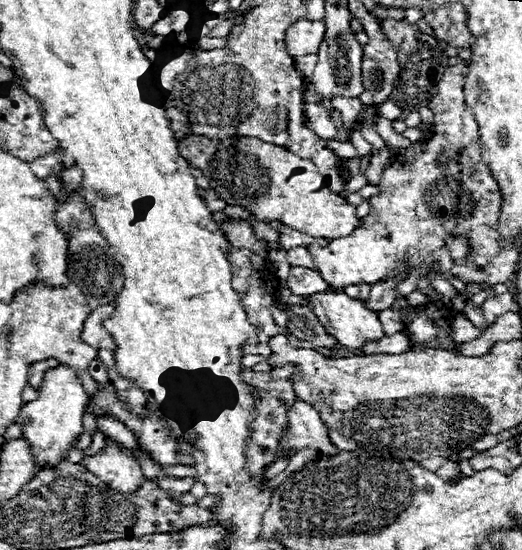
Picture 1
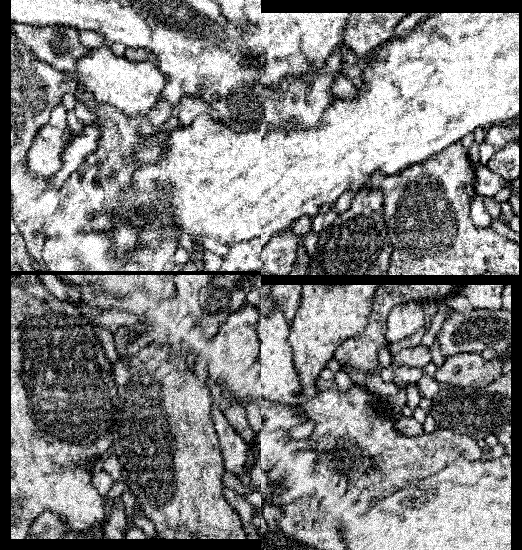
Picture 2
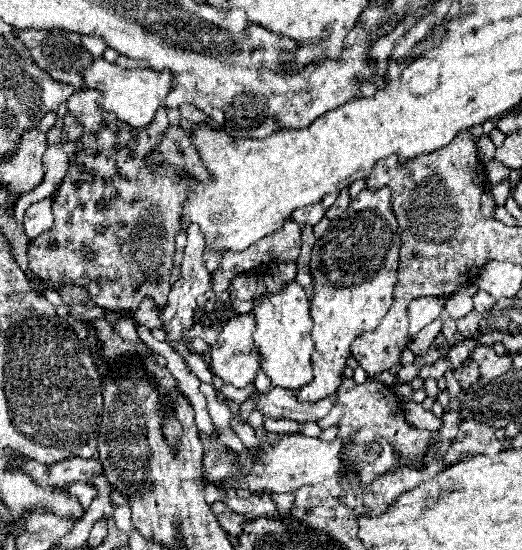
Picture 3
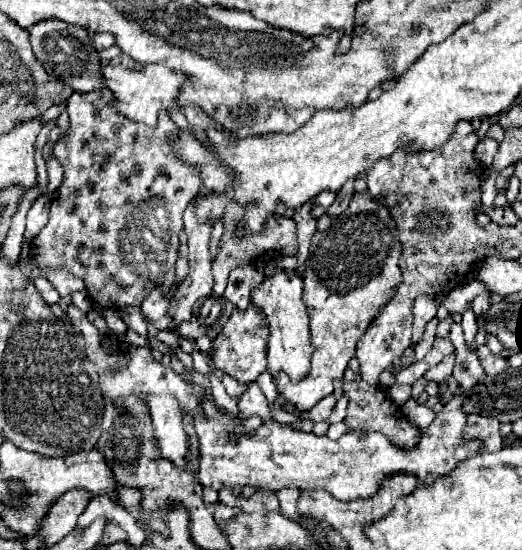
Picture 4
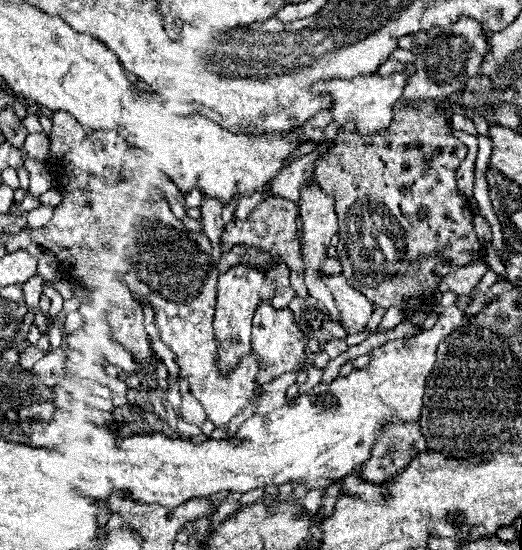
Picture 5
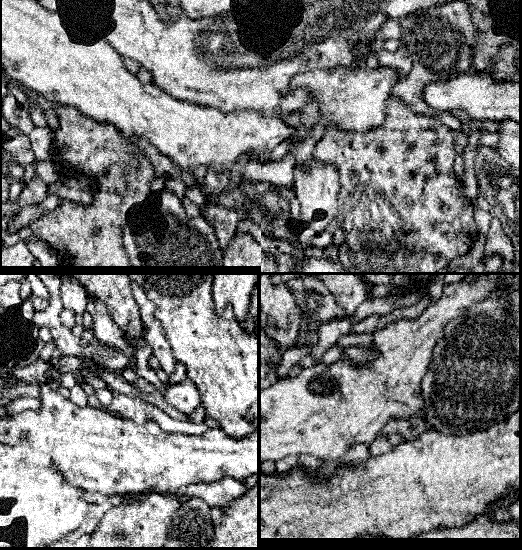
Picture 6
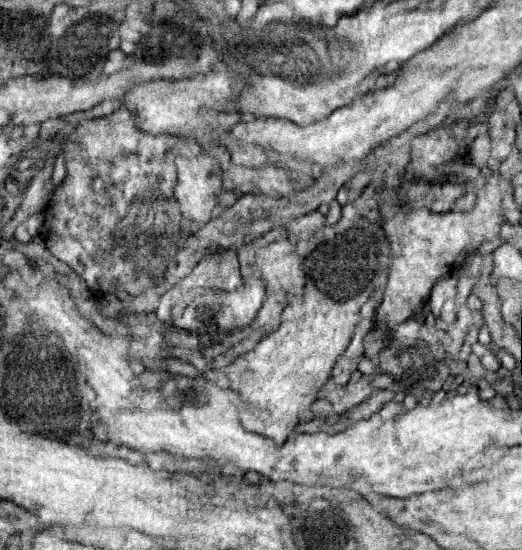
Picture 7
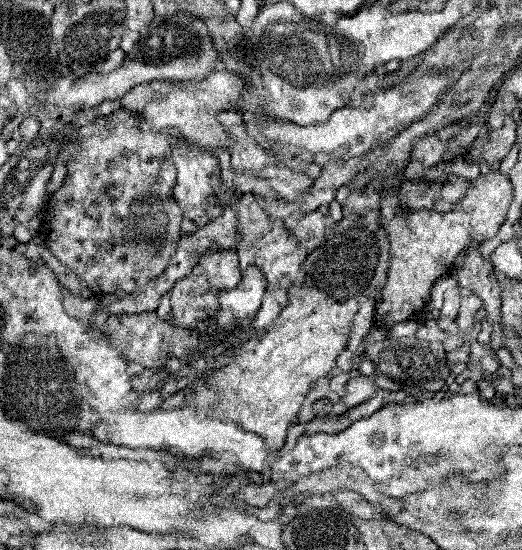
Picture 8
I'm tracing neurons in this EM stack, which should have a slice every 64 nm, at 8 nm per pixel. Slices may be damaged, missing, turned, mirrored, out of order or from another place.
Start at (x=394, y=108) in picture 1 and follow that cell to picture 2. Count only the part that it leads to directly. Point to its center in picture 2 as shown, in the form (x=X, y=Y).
(x=429, y=387)

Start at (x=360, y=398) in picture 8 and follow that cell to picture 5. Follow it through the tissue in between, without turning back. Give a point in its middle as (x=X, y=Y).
(x=192, y=413)

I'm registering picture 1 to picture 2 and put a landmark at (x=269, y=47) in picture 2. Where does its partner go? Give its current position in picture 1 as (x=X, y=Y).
(x=29, y=230)

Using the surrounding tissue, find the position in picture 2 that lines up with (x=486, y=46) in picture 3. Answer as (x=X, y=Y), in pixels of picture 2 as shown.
(x=477, y=54)

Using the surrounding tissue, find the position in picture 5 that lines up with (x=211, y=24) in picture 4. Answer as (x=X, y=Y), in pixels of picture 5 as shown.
(x=308, y=30)

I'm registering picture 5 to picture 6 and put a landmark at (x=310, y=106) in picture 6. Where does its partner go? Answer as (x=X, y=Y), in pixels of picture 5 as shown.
(x=312, y=116)

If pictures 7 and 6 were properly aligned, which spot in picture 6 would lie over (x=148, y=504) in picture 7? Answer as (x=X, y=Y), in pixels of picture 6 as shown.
(x=370, y=492)

